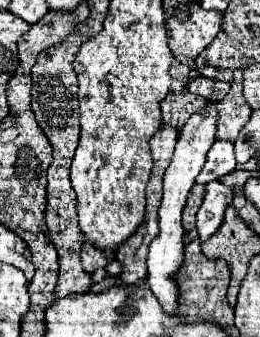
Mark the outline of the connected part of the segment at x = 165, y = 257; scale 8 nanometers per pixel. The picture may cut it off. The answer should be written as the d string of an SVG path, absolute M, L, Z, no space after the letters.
M210 103L208 109L200 111L200 113L194 113L186 125L182 127L180 135L178 135L178 143L176 143L176 151L174 151L174 157L172 157L172 163L168 165L166 173L164 173L164 195L162 195L162 205L158 209L158 215L160 215L160 233L158 237L152 241L150 249L148 249L148 259L146 259L146 265L148 265L148 285L152 289L152 293L156 295L156 299L160 301L162 309L166 315L176 315L178 313L178 285L174 281L174 275L176 271L182 267L182 261L184 261L184 227L182 227L182 209L186 205L186 199L188 199L188 193L190 189L194 187L196 183L196 177L200 175L202 167L204 167L204 161L206 161L206 153L208 149L212 147L212 143L216 141L214 133L216 133L216 107Z

